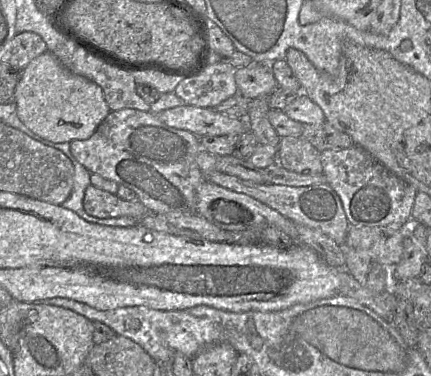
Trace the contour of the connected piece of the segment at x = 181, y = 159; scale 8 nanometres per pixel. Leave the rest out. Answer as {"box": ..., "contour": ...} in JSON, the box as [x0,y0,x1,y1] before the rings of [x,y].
{"box":[69,109,205,215],"contour":[[[121,109],[110,111],[90,138],[69,143],[72,154],[86,169],[133,190],[151,213],[196,215],[197,189],[205,178],[197,163],[200,138],[192,132],[168,126],[150,112]]]}

